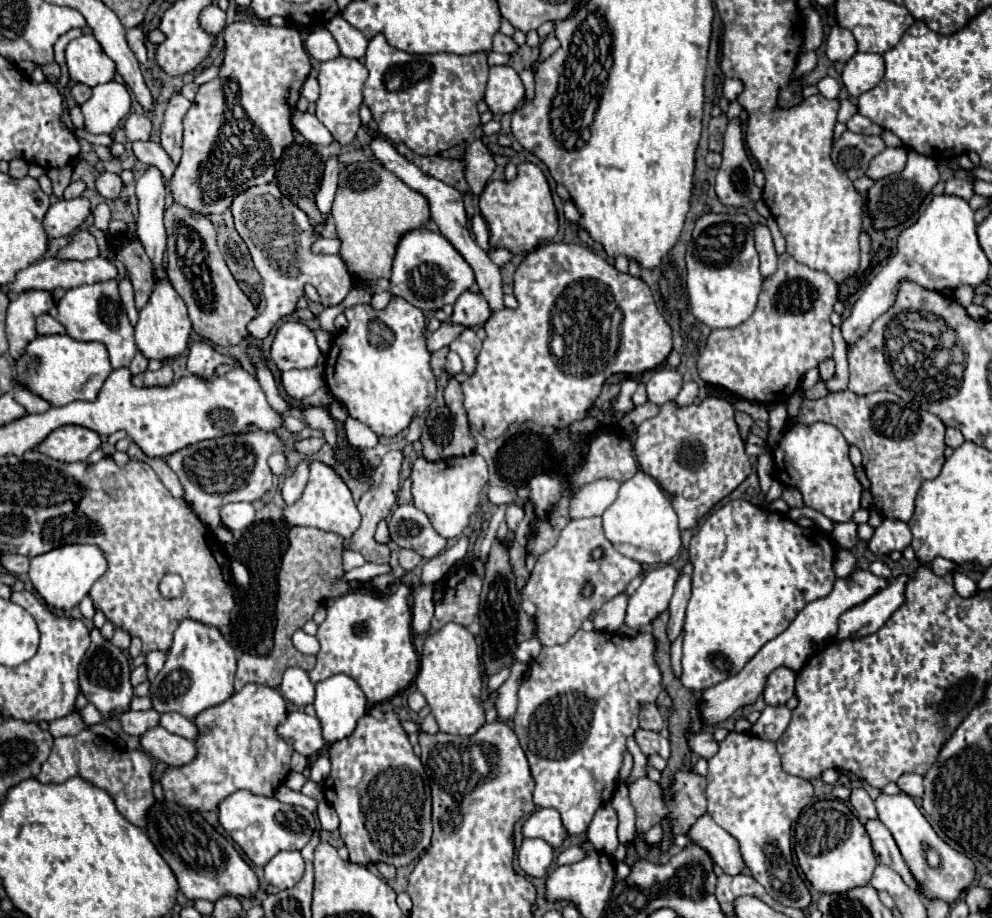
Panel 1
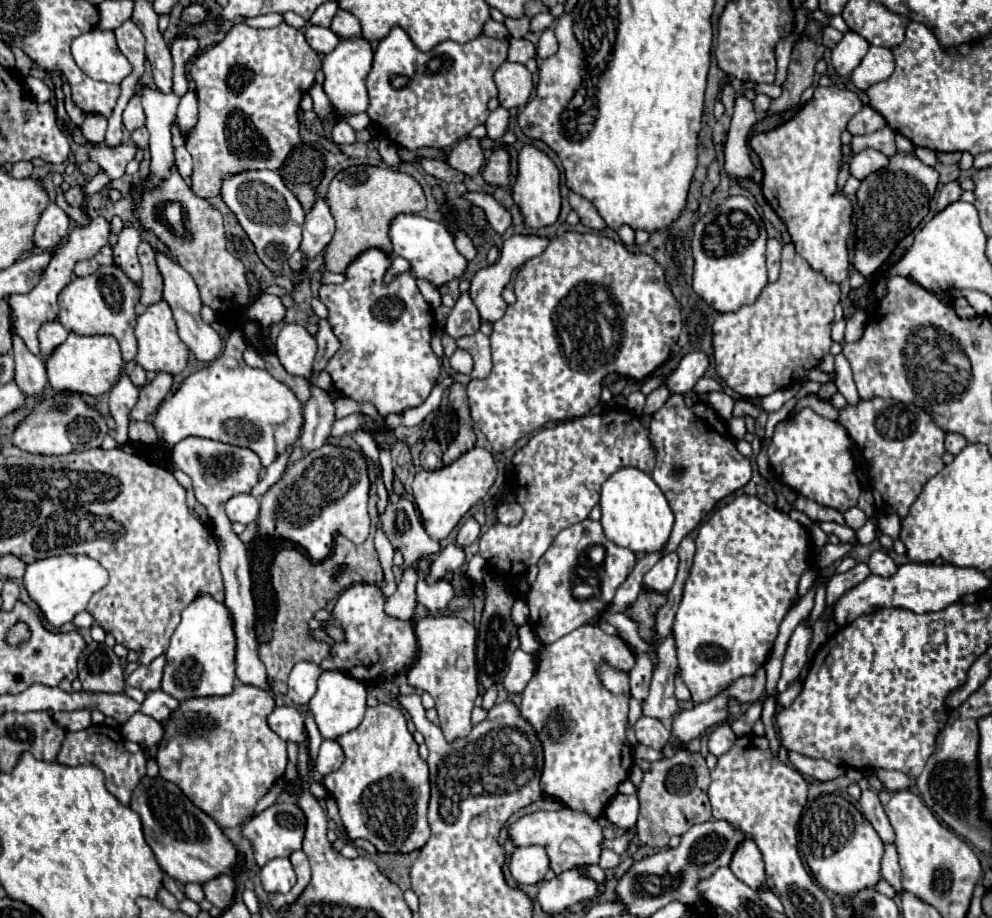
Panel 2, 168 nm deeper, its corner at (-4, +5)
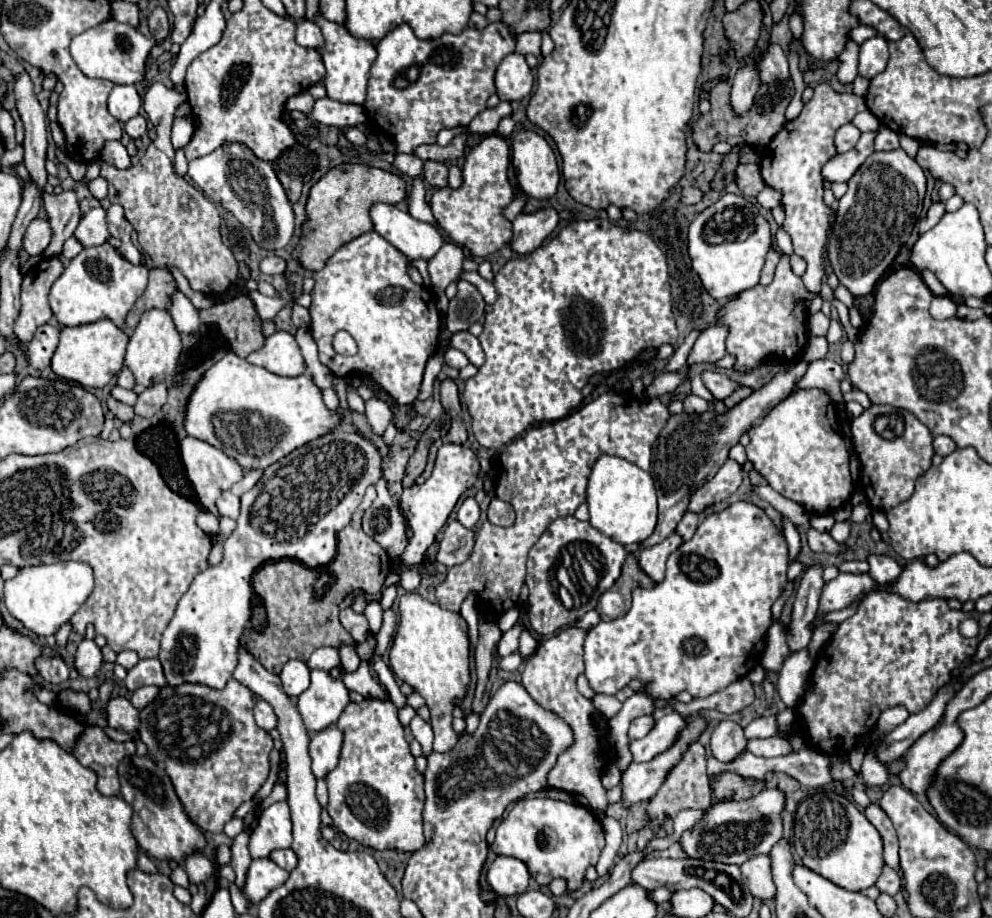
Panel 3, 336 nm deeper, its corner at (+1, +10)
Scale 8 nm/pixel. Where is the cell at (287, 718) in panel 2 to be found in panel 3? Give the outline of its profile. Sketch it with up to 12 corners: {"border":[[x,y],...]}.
{"border":[[258,698],[252,712],[256,724],[268,732],[276,728],[276,714]]}

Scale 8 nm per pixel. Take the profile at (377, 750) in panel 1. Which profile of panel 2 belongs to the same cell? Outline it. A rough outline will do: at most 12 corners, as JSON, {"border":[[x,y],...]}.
{"border":[[393,703],[325,777],[347,835],[421,849],[429,771]]}

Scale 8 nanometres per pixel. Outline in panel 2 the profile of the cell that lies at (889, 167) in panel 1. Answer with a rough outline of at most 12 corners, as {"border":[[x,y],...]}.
{"border":[[875,149],[857,153],[851,161],[851,175],[867,175],[887,167],[889,157]]}

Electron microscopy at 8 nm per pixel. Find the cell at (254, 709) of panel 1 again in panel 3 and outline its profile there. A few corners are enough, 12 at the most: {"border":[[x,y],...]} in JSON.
{"border":[[230,678],[160,688],[138,734],[204,832],[268,778],[270,734]]}

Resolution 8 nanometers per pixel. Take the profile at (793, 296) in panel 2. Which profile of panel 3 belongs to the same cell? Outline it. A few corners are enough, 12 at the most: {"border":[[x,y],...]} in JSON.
{"border":[[782,254],[718,310],[734,370],[800,360],[814,298]]}

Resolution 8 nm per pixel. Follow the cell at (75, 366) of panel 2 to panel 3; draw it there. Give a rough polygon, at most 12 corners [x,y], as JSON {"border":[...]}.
{"border":[[108,318],[62,328],[60,378],[104,388],[124,366],[126,330]]}

